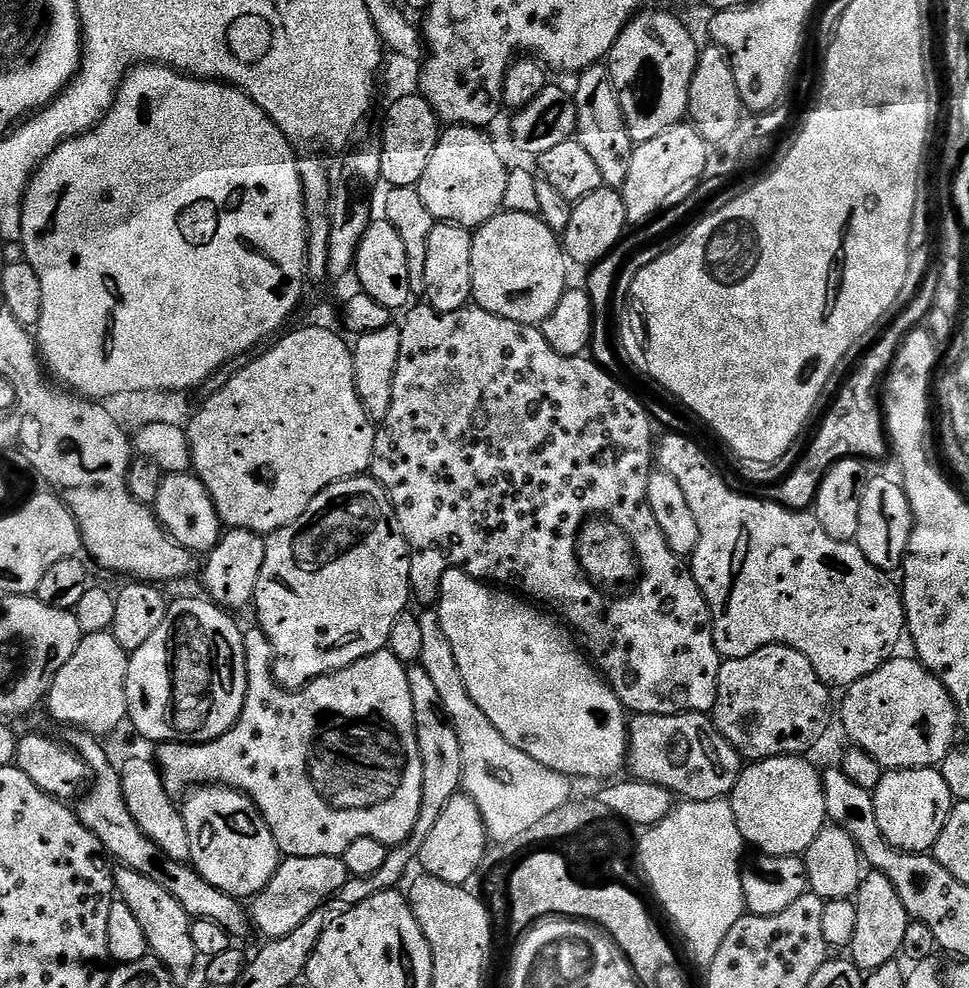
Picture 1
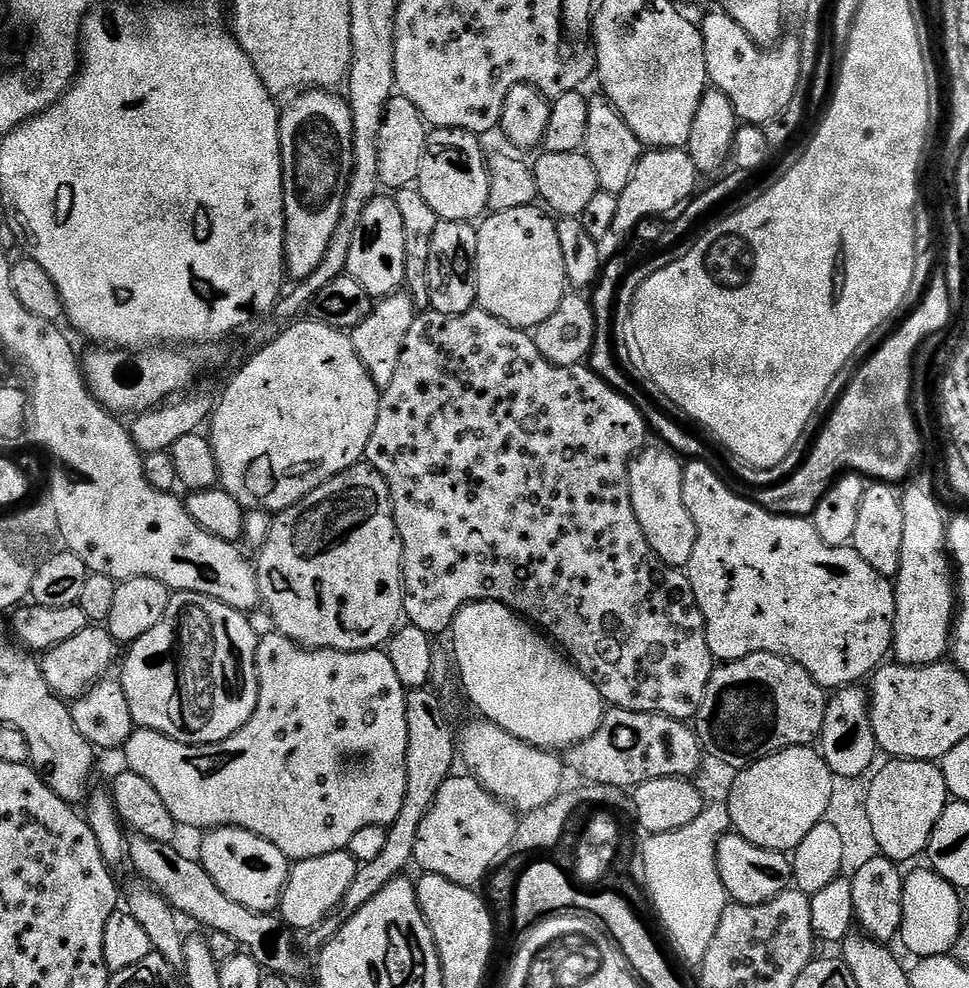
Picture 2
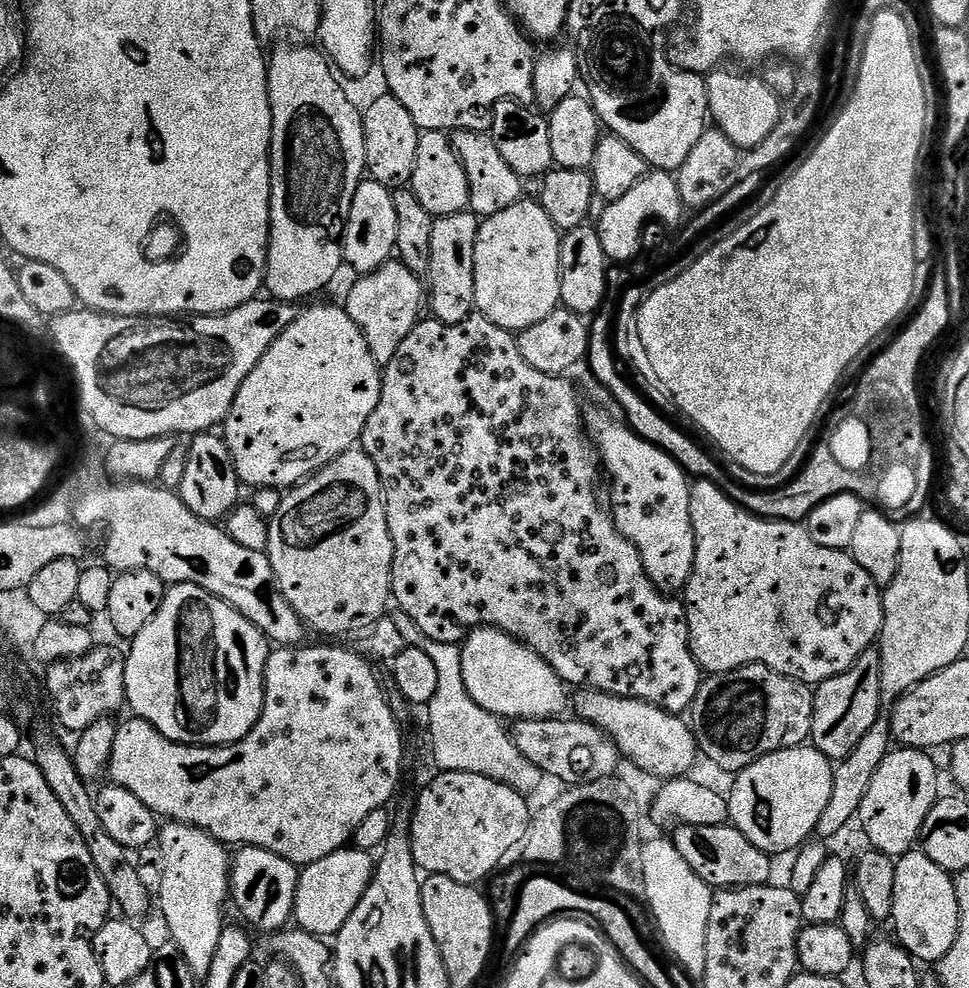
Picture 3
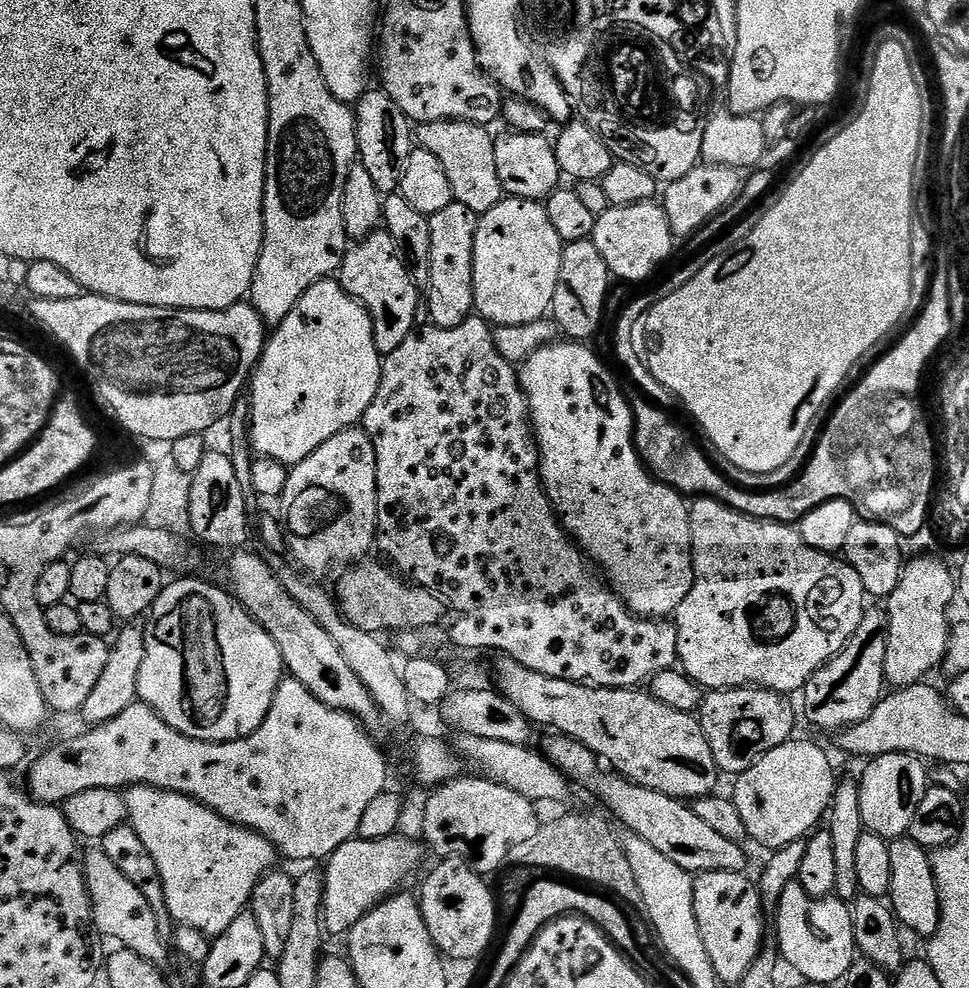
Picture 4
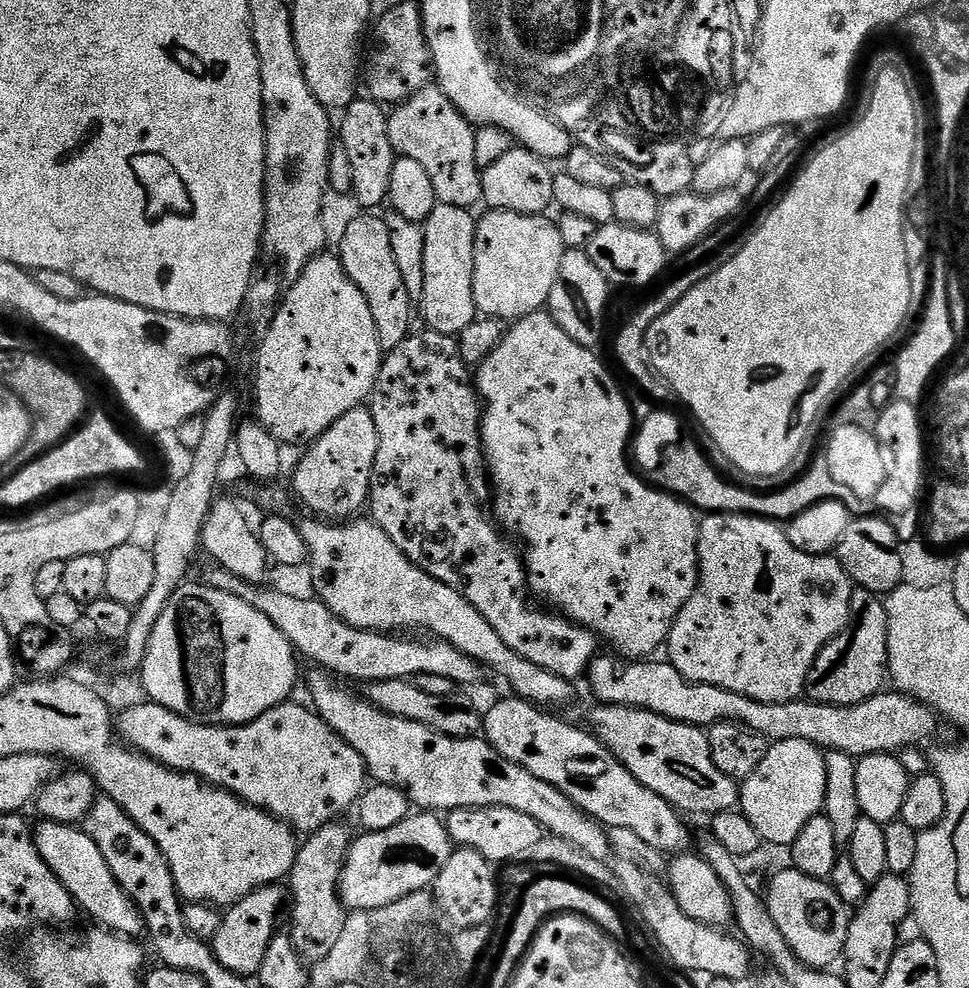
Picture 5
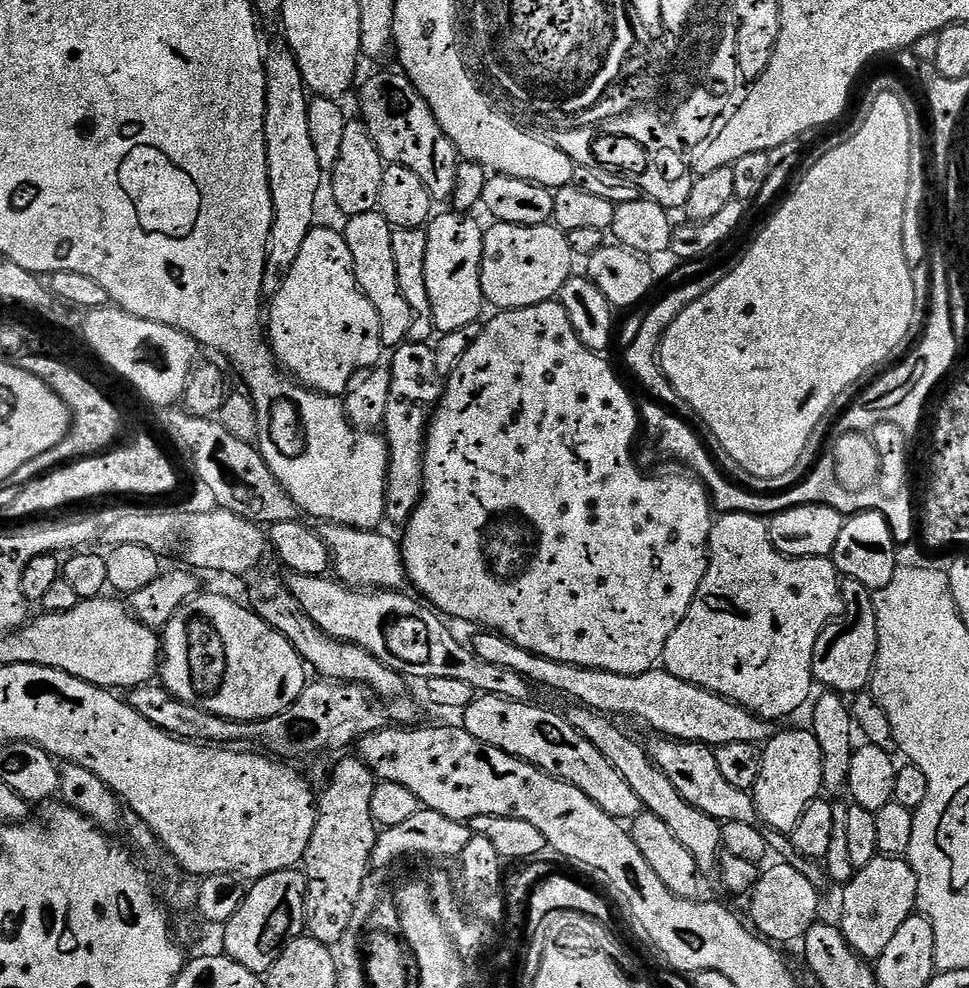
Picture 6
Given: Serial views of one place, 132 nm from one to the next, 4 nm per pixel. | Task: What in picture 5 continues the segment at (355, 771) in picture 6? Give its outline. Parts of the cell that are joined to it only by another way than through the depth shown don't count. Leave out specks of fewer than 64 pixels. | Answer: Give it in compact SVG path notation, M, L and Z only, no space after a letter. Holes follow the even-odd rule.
M333 822L311 833L308 840L299 845L296 861L290 873L290 920L292 916L292 945L305 961L323 962L342 938L343 927L349 913L340 896L340 880L354 836L348 833L344 822Z

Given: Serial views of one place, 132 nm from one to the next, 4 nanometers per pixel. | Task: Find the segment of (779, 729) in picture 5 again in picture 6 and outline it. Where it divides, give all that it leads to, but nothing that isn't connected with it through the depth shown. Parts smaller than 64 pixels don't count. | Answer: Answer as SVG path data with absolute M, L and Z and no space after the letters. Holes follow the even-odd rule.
M487 630L477 631L477 636L470 640L470 647L478 658L490 662L493 666L506 666L506 670L514 670L514 674L522 674L522 678L532 681L533 685L542 684L562 696L569 696L572 702L579 702L583 707L593 708L596 712L605 713L613 718L620 716L637 716L645 720L661 737L675 741L695 741L707 746L719 746L730 742L746 742L763 746L776 735L778 728L771 720L763 720L748 712L740 704L715 696L710 690L694 686L690 682L682 682L682 678L674 678L674 674L663 670L653 670L642 674L610 674L606 670L594 670L582 666L570 666L566 662L554 662L550 658L542 658L530 650L522 650L522 646L514 646L500 632Z

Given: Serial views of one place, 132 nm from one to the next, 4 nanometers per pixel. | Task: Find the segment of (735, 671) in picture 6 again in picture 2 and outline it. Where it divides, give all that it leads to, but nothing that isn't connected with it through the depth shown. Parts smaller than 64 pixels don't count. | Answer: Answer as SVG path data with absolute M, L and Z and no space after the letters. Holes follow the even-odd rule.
M692 458L684 464L684 477L682 478L682 502L686 502L686 510L694 518L696 527L696 541L694 542L694 554L690 554L690 562L686 569L686 575L690 586L694 590L694 598L702 610L702 618L706 622L706 642L710 646L713 657L717 661L727 662L741 660L750 654L765 652L781 656L794 661L798 666L805 668L825 690L839 690L861 683L860 679L871 677L877 668L881 667L889 659L892 652L892 635L895 630L895 600L896 590L893 581L887 576L878 574L862 554L858 554L855 548L845 546L835 548L822 538L818 538L818 530L811 519L799 516L775 516L773 512L767 512L756 503L755 499L739 496L731 492L724 485L724 480L700 458Z

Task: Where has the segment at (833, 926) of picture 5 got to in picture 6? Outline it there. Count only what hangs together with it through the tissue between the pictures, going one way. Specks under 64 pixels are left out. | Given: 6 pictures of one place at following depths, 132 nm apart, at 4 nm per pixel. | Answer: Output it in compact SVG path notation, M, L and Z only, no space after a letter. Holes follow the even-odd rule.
M785 862L767 868L761 873L753 888L750 900L751 925L766 940L778 944L799 941L818 919L820 910L819 889L800 873L796 867Z

